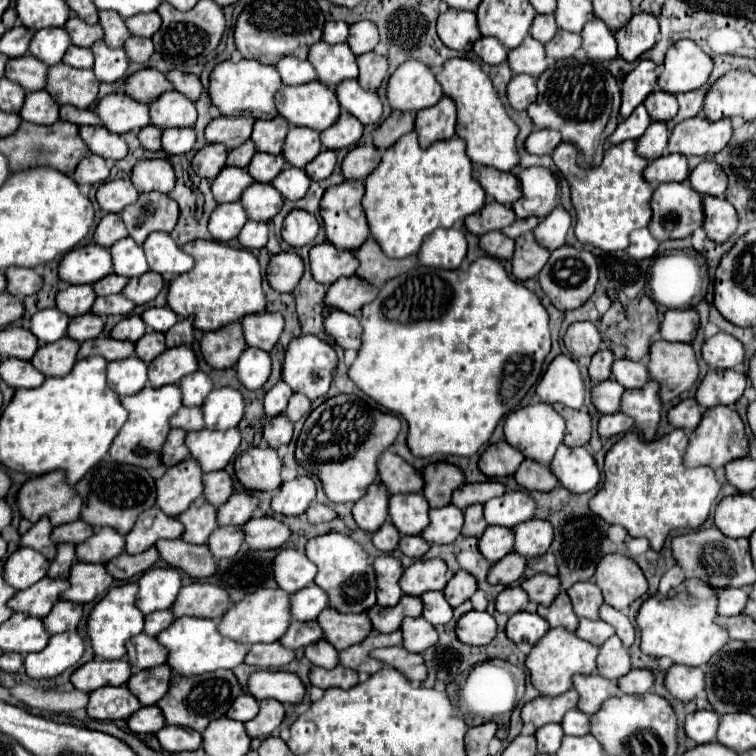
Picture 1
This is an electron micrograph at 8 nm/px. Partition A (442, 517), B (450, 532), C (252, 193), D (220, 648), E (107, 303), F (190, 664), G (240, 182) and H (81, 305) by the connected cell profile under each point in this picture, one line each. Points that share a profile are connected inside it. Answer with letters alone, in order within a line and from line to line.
A B
C
D F
E
G
H

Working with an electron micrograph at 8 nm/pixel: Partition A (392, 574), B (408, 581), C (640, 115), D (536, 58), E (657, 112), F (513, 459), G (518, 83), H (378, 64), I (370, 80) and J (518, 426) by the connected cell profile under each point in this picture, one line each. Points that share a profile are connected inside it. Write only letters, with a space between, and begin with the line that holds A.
A
B
C
D
E
F
G
H I
J

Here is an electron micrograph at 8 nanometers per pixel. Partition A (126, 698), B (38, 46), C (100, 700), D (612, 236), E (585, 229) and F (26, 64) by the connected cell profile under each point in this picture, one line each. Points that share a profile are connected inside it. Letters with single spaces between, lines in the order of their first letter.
A C
B
D E
F

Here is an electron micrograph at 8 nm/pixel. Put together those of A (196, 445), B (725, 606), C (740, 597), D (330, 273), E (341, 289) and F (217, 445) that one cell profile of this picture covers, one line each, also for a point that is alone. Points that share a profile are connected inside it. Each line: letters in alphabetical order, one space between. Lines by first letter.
A F
B C
D
E

